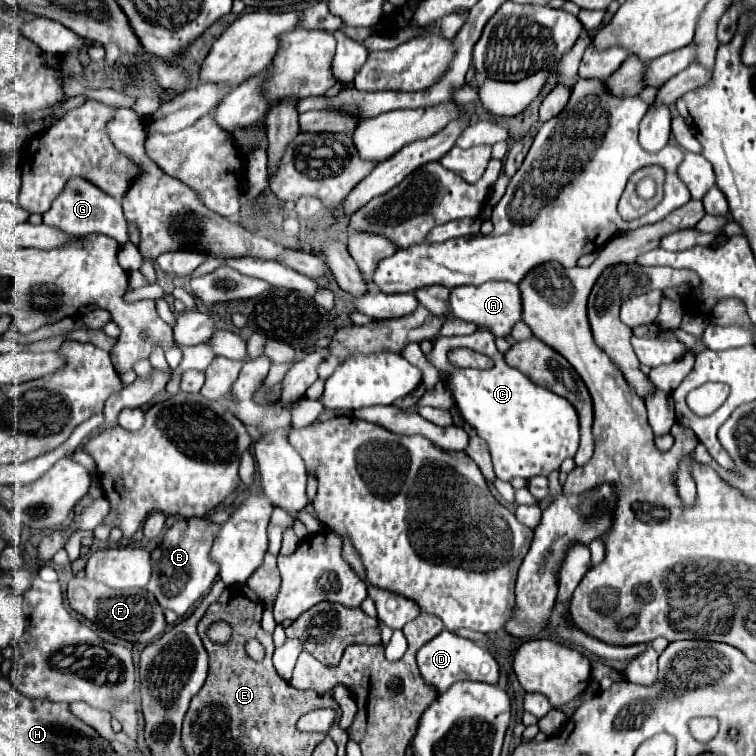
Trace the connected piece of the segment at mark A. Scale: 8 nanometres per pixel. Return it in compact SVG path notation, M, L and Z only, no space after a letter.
M488 281L478 287L456 287L450 291L450 311L464 321L474 321L478 327L490 327L496 337L508 337L512 327L522 319L520 289L508 281Z

